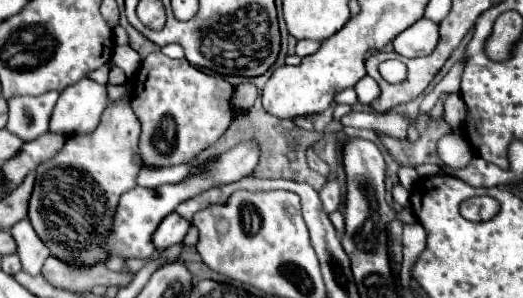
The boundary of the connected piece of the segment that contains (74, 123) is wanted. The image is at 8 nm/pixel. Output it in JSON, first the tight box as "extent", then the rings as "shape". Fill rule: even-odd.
{"extent":[49,78,107,134],"shape":[[[89,78],[67,86],[53,110],[49,130],[71,134],[89,134],[99,126],[101,114],[107,108],[107,86]]]}

